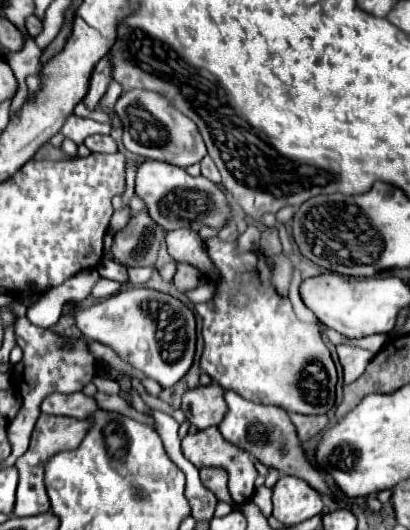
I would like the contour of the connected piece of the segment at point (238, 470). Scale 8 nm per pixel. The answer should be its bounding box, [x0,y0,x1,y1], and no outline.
[182,426,258,506]

